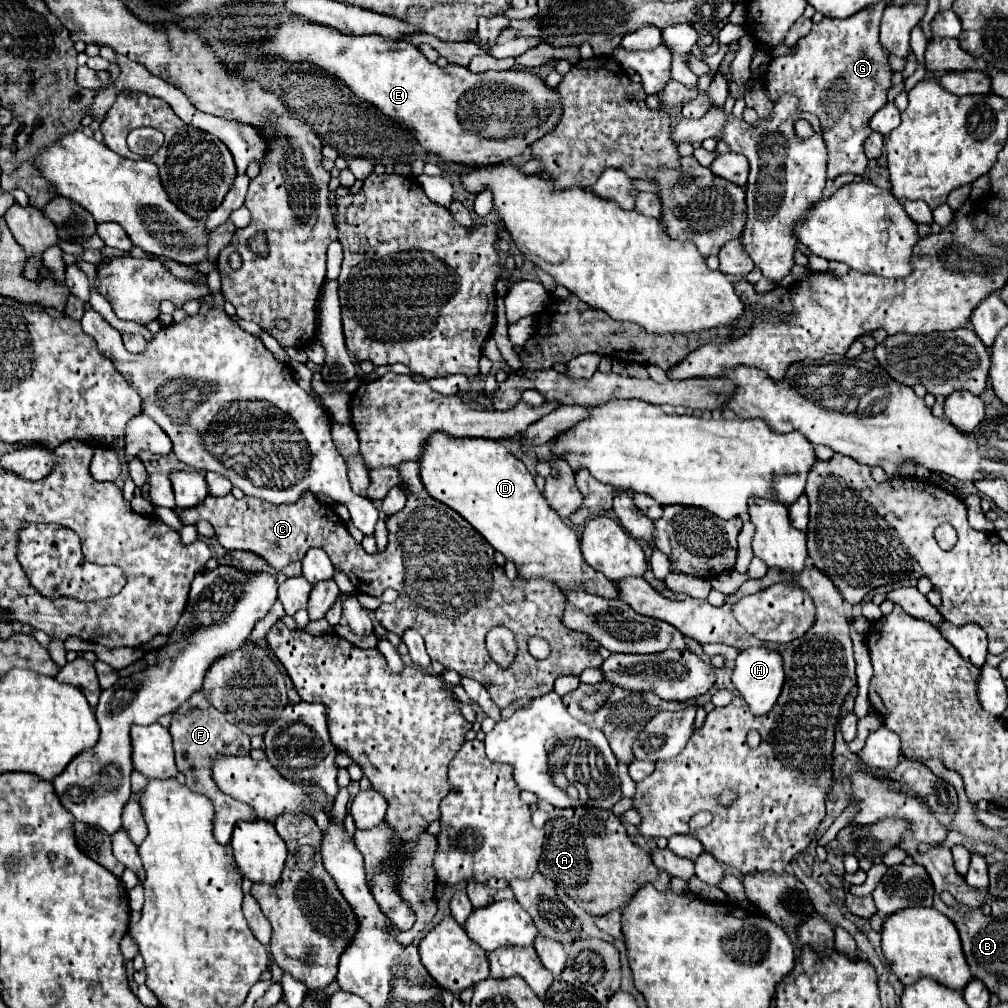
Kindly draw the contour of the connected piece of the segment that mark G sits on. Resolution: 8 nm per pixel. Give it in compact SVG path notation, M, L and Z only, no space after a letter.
M885 2L867 6L863 12L857 12L851 18L835 20L835 18L823 18L819 24L813 24L811 32L803 36L793 54L777 56L771 60L769 70L765 74L765 90L771 100L775 100L781 92L791 92L799 96L801 108L805 112L811 112L819 118L823 136L829 150L829 162L827 162L827 178L837 178L839 174L853 172L863 174L867 168L867 156L863 152L863 142L871 134L869 118L881 110L887 104L887 90L891 86L891 72L887 68L887 52L879 42L879 20L885 10Z

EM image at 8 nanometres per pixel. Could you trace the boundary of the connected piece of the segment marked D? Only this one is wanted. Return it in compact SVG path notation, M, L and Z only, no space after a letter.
M437 432L427 440L419 464L419 474L427 492L435 500L463 514L463 518L495 550L499 550L507 560L513 560L517 566L517 578L545 578L559 586L567 600L563 626L587 634L609 652L651 654L667 648L685 648L683 634L671 624L641 616L623 600L605 600L585 592L583 556L575 530L571 530L545 502L531 472L499 440L453 438Z

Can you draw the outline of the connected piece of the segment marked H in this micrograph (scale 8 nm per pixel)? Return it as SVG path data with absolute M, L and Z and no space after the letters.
M747 648L747 650L739 652L731 680L733 680L733 686L739 690L739 694L743 696L743 700L747 702L751 714L755 714L755 716L767 714L773 708L773 704L777 702L779 692L785 682L781 654L773 652L769 648Z

